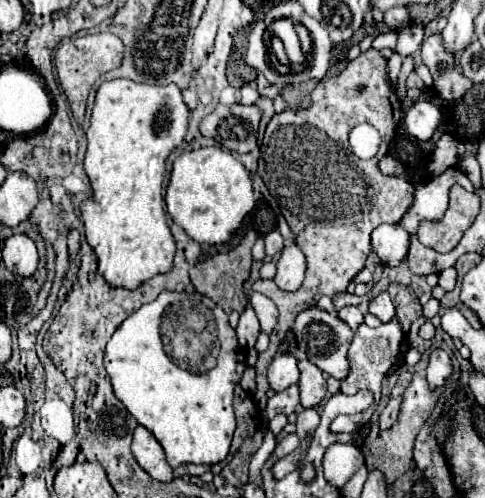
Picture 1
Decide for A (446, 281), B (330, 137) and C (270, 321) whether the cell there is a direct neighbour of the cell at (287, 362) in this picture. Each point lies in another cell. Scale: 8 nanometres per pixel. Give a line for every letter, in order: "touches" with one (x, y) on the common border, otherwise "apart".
A: apart
B: touches (267, 371)
C: apart

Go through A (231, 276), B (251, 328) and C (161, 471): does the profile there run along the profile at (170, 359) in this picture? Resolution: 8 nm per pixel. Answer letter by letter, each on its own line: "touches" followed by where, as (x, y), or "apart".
A: touches (212, 301)
B: touches (237, 340)
C: touches (159, 444)

